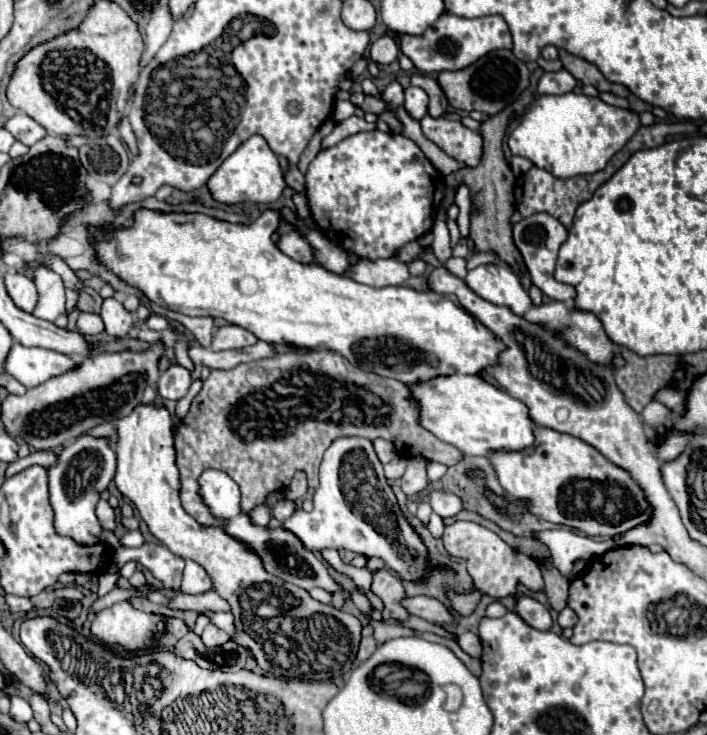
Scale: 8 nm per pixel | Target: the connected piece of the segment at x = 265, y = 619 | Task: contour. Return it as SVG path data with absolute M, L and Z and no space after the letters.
M137 405L131 415L117 423L117 489L127 497L149 531L175 555L193 559L211 575L215 591L227 599L235 615L235 641L249 647L257 665L285 679L329 681L353 669L361 641L361 621L355 615L315 601L305 589L275 579L263 569L261 559L243 543L219 527L199 525L179 501L179 471L171 435L171 415L155 405Z

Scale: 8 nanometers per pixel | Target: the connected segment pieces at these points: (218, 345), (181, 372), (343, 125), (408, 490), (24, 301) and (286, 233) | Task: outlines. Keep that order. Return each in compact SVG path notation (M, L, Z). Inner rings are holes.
M225 325L219 327L213 337L213 351L227 351L227 349L243 349L247 345L255 345L257 337L237 325Z
M173 365L161 373L157 391L163 399L179 401L189 391L189 385L191 385L191 373L181 365Z
M349 117L349 119L345 119L345 121L341 121L341 123L337 123L335 125L335 129L321 141L321 145L327 149L327 147L333 147L335 143L339 143L341 139L345 139L345 137L351 137L353 133L361 133L361 131L373 131L375 129L375 125L373 123L367 123L365 119L361 119L361 117Z
M411 457L407 459L407 471L401 477L401 489L407 497L421 493L429 485L427 479L427 459Z
M7 271L3 275L3 281L5 281L5 287L7 287L7 293L9 297L13 299L13 303L21 309L21 311L27 311L31 313L37 305L37 291L35 291L35 283L31 279L27 279L25 275L21 273L15 273L15 271Z
M281 223L277 231L281 235L277 247L283 253L287 253L291 259L301 261L301 263L313 263L315 261L313 259L313 249L309 247L309 243L293 227L289 227L287 223Z

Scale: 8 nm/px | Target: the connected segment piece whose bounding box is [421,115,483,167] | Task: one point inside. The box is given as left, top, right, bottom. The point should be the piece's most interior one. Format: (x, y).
(466, 146)

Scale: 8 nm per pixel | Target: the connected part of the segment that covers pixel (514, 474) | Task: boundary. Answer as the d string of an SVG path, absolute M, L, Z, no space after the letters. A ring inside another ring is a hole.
M539 427L535 431L535 447L519 453L497 451L489 459L505 493L525 505L537 519L573 527L589 537L607 535L613 539L651 519L651 503L647 503L643 489L631 479L629 471L623 471L595 447L573 435Z

